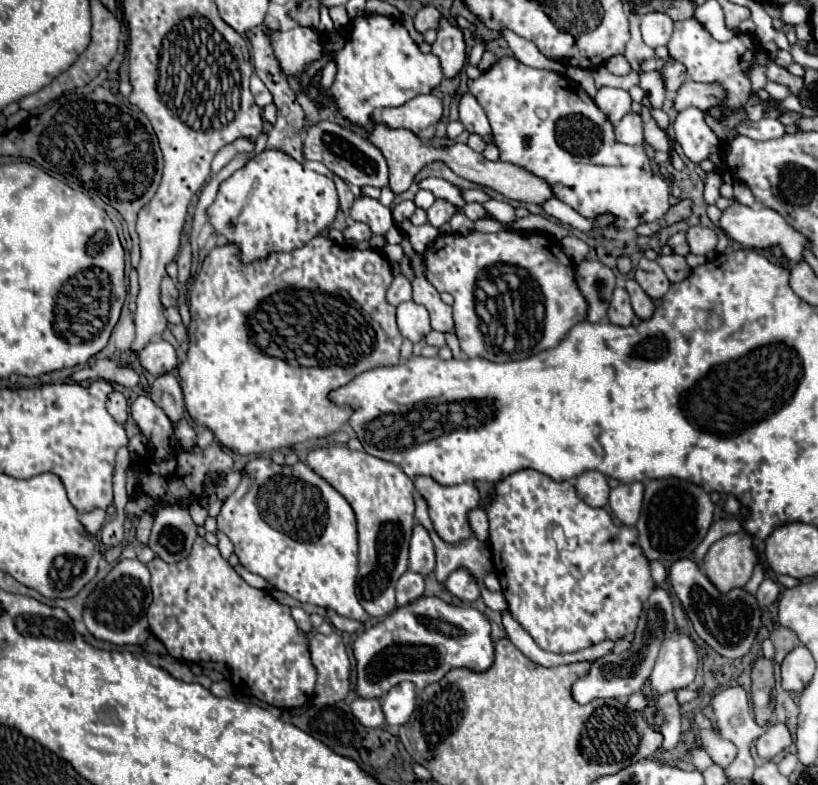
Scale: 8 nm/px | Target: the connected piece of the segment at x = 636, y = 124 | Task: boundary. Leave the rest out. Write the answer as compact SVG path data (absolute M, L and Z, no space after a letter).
M626 114L618 122L614 132L616 132L616 140L622 142L622 144L644 144L642 124L640 124L640 116L638 114Z

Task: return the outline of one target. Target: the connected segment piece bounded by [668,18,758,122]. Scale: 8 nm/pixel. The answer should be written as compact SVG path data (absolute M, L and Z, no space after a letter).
M688 18L682 22L674 22L674 34L668 42L668 52L670 52L670 58L674 58L686 66L688 78L692 78L696 82L720 84L726 90L726 96L720 100L720 104L706 110L706 114L710 114L714 120L720 122L726 118L726 110L738 112L746 104L746 100L752 92L750 90L750 72L756 64L756 54L758 54L758 46L752 40L752 36L742 36L740 32L736 32L732 40L718 42L710 36L710 32L696 18Z

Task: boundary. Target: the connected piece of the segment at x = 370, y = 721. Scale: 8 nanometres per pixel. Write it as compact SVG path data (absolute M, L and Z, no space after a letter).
M356 698L352 704L354 718L366 728L380 728L384 724L384 714L380 708L380 700L360 700Z

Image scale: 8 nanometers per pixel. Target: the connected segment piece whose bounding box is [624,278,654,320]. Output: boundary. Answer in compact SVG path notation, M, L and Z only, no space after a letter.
M626 280L626 292L630 294L630 300L632 300L632 308L634 308L634 312L636 312L636 316L638 318L642 318L642 320L646 320L648 316L652 316L652 312L654 312L654 302L648 298L648 294L638 286L638 282L636 280Z

